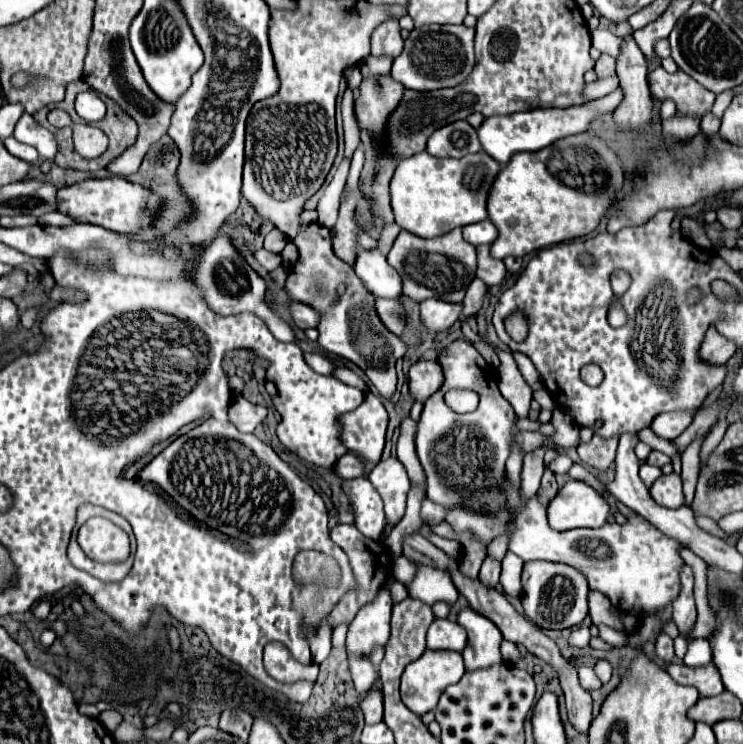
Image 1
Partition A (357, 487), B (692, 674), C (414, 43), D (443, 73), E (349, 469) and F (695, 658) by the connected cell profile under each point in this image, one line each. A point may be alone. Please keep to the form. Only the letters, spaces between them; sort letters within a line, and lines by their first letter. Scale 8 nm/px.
A
B
C D
E
F

